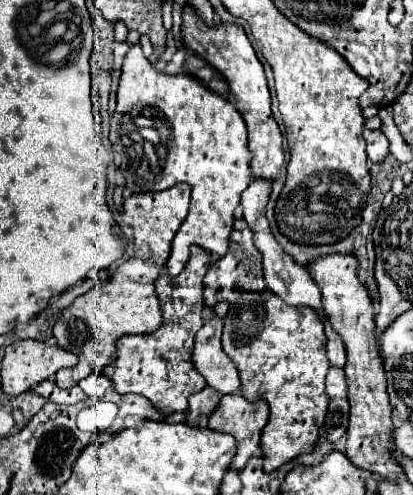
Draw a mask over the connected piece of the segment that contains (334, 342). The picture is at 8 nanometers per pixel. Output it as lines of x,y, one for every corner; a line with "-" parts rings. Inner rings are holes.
327,322
327,354
329,354
329,360
331,360
331,368
345,368
345,346
339,338
339,334
331,328
331,324

